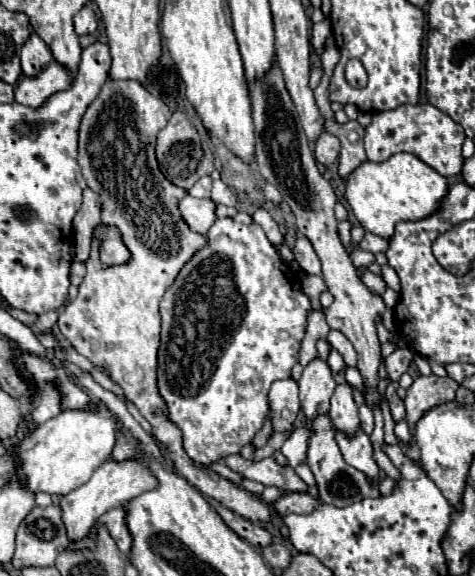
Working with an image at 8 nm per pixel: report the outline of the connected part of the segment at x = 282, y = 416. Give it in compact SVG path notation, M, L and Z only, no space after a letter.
M293 378L275 380L269 390L269 406L275 410L275 432L291 430L301 410L297 382Z

